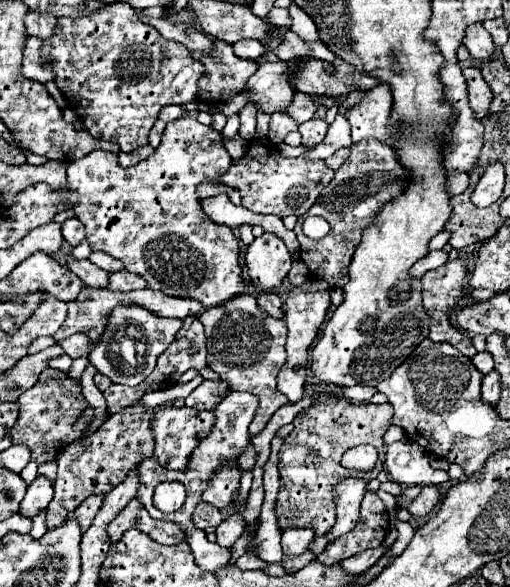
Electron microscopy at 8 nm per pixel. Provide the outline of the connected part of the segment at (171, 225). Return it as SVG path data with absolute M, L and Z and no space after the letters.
M181 116L167 124L159 148L147 160L123 168L117 162L117 154L95 150L85 158L79 158L67 166L67 184L79 192L81 202L71 208L83 222L91 250L107 252L121 260L125 270L139 274L147 280L151 290L159 290L175 298L191 298L203 304L203 308L221 306L223 302L245 292L241 268L237 264L239 240L225 224L213 222L201 208L197 198L197 184L203 180L219 182L219 176L231 166L231 156L223 148L223 138L213 128L197 122L195 116Z

